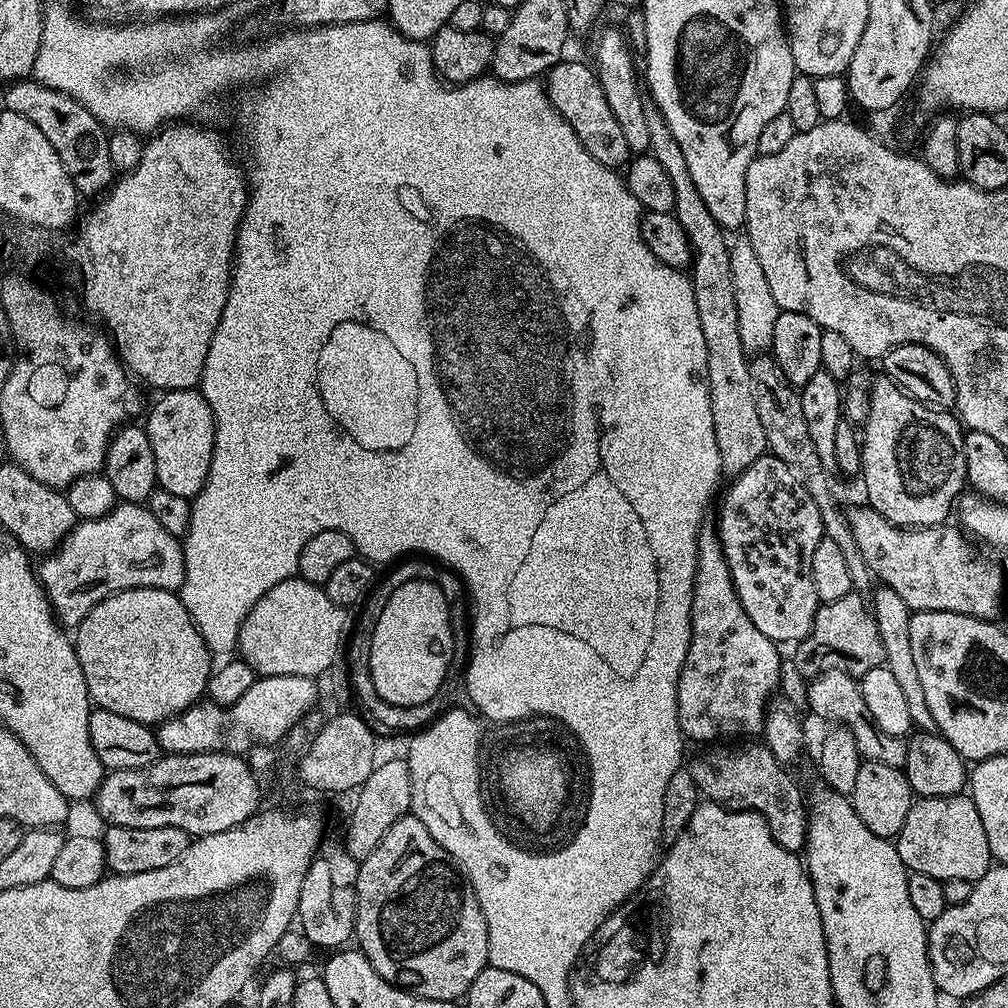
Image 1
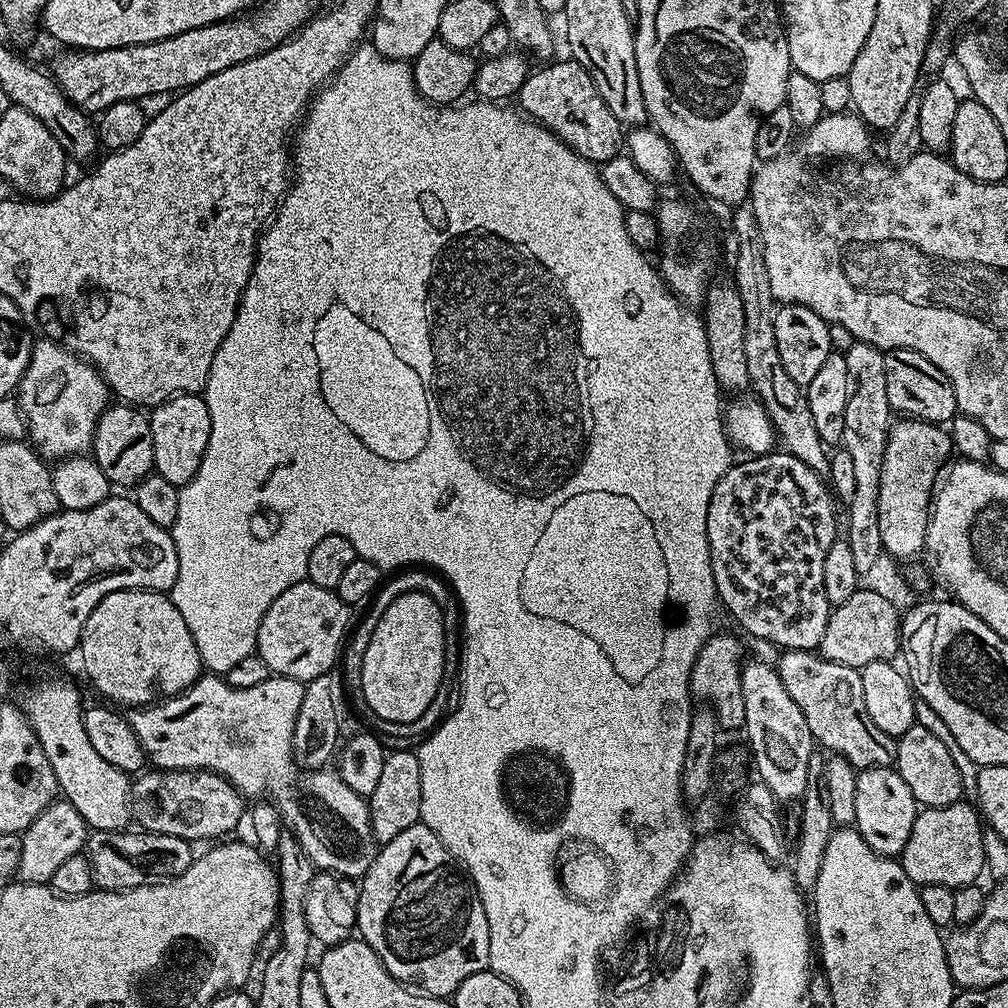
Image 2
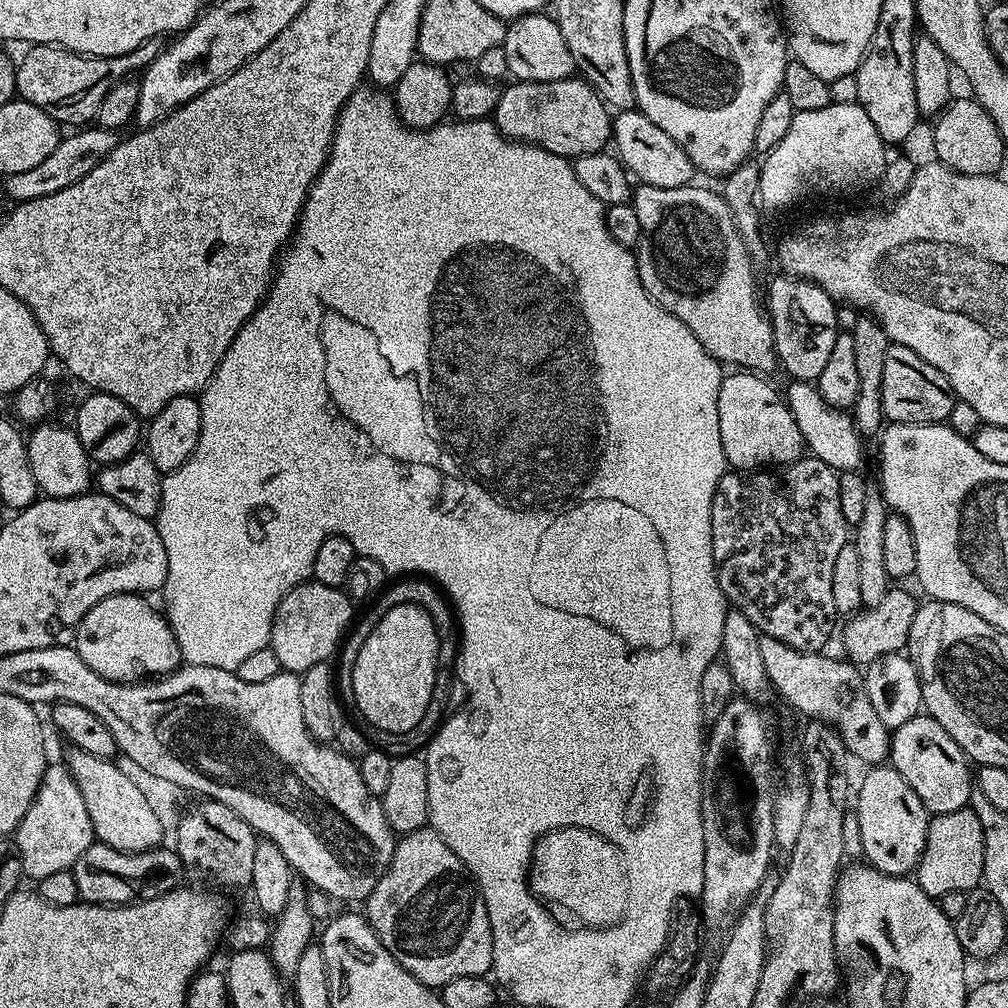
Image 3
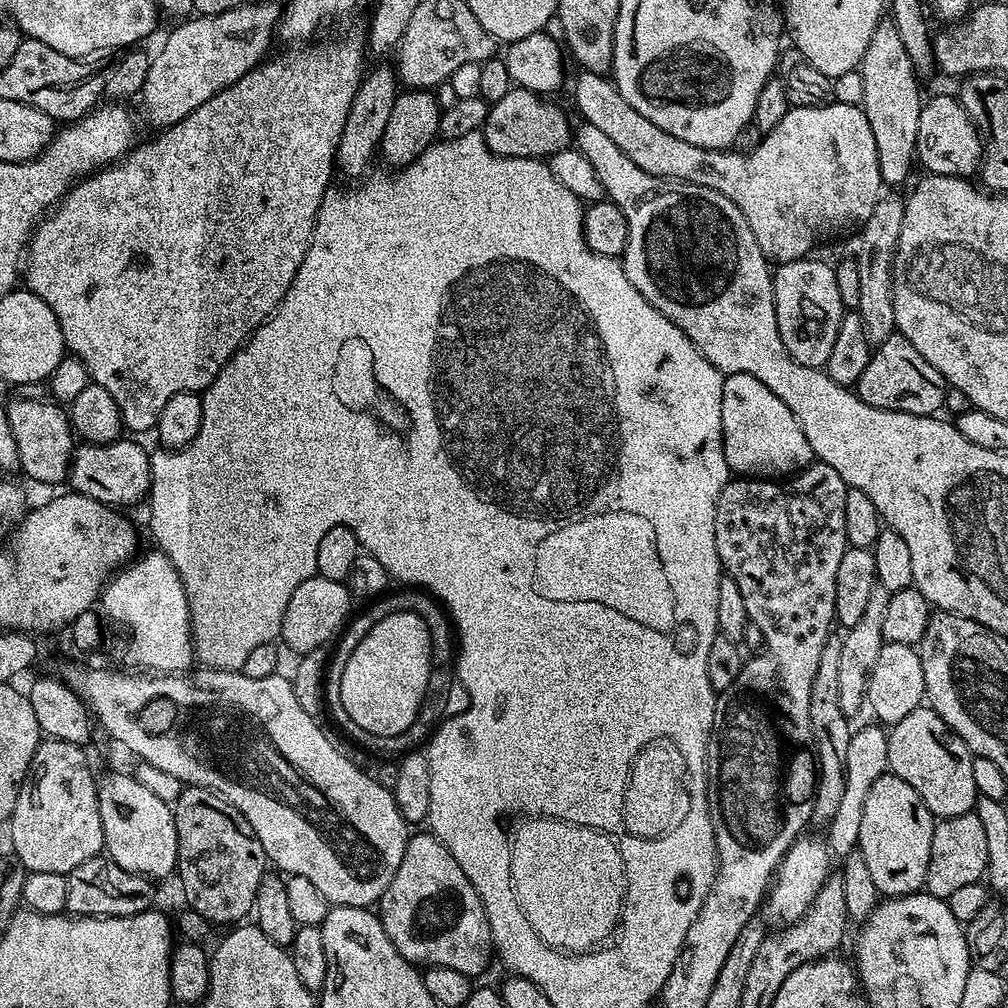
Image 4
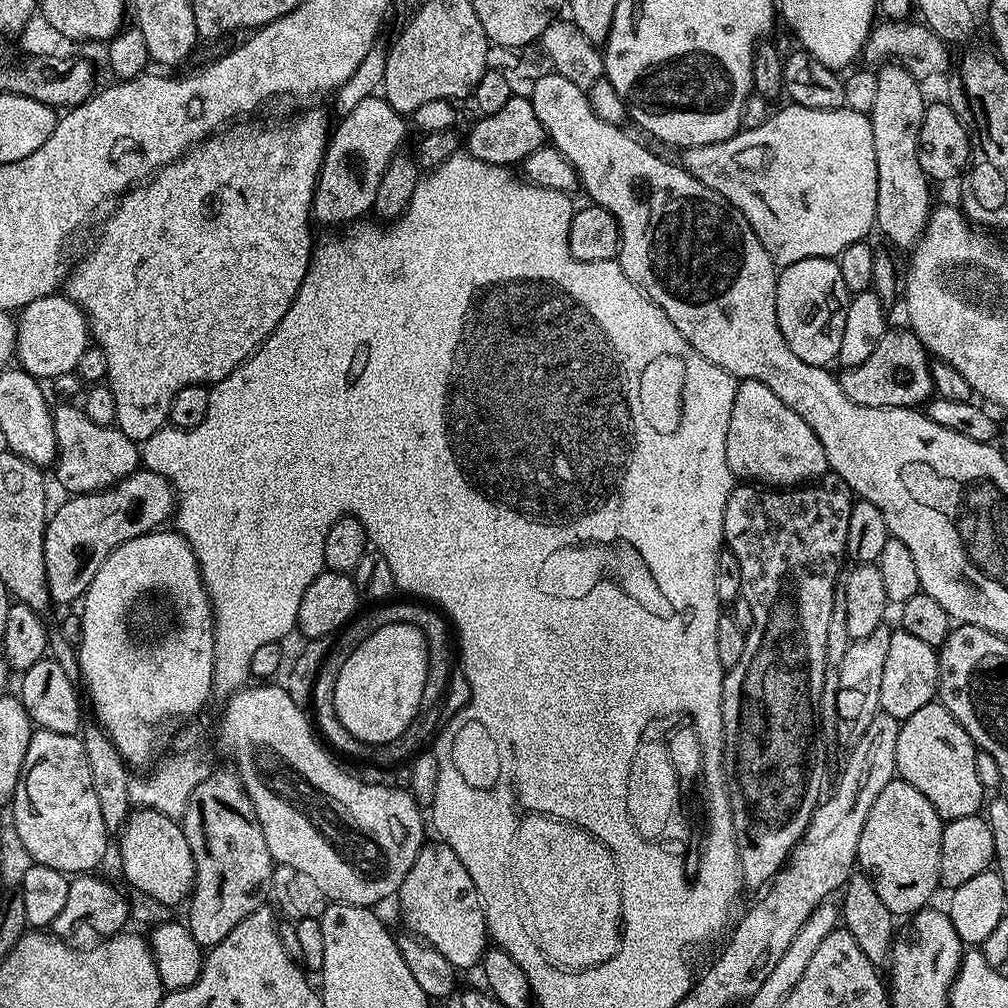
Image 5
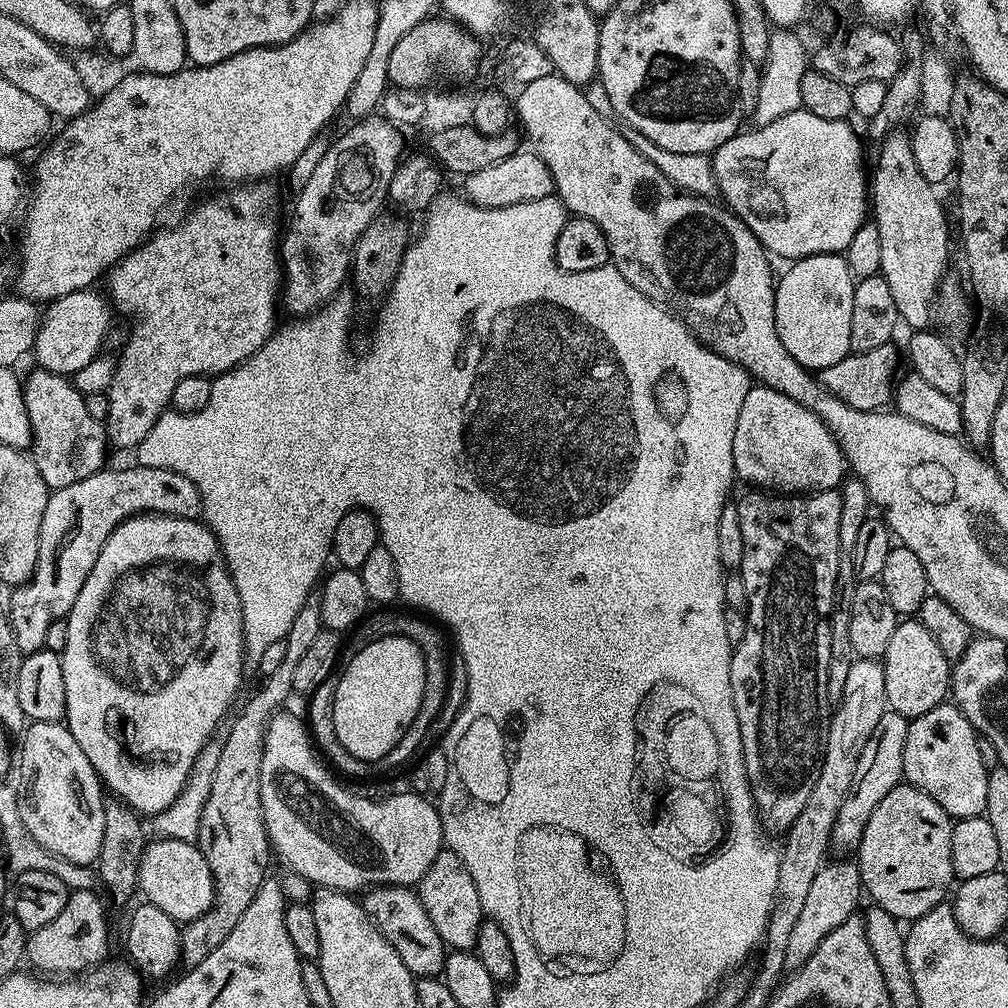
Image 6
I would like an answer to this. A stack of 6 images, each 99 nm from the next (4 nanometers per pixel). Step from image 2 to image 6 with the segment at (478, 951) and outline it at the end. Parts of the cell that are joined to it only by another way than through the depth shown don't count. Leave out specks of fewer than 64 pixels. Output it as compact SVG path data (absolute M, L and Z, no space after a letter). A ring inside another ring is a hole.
M442 850L438 858L430 862L430 870L426 870L420 879L418 895L422 906L426 908L426 914L430 914L430 922L434 922L434 930L438 930L449 949L475 949L478 926L485 919L484 907L480 904L474 878L470 878L470 870L466 870L458 854Z

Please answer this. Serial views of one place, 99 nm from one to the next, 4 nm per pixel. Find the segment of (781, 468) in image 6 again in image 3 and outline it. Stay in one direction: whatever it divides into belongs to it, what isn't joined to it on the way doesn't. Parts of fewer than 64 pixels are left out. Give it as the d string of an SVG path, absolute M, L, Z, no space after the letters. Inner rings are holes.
M732 370L725 375L718 390L718 430L722 434L722 450L727 467L732 470L768 470L773 466L793 464L805 455L802 430L794 422L785 397L767 384L763 375L747 370Z

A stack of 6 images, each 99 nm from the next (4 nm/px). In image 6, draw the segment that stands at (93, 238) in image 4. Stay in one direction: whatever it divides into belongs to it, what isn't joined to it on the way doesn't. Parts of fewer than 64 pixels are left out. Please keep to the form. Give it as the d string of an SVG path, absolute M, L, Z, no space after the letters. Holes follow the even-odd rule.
M245 182L227 189L225 196L212 196L188 212L184 224L161 227L147 241L128 252L107 273L106 295L115 311L132 316L131 336L119 353L116 374L108 388L106 431L113 449L135 450L150 434L154 422L172 403L174 386L182 378L215 378L249 360L277 327L276 304L282 300L282 265L278 232L272 211L276 188L272 182Z

